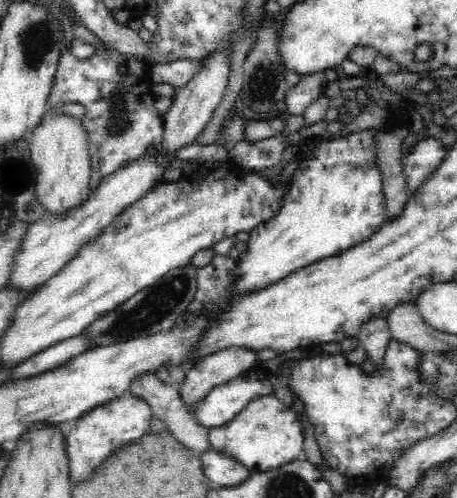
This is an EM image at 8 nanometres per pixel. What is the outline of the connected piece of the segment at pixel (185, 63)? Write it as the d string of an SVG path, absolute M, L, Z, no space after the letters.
M178 59L165 63L154 69L151 81L156 84L168 84L170 86L184 88L196 73L200 71L204 63L202 59Z

